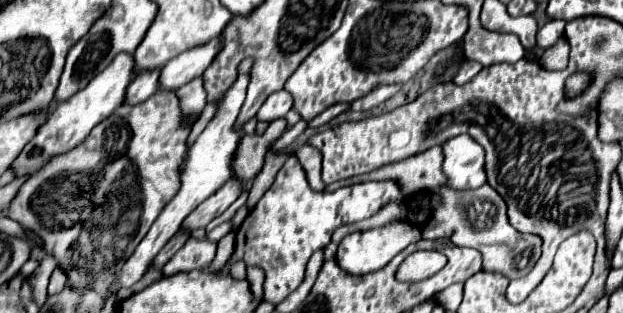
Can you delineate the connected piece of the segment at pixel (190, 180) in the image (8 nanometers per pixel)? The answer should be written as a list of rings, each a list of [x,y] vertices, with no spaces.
[[[242,61],[240,65],[240,73],[238,73],[238,79],[234,83],[234,87],[224,95],[220,107],[218,107],[218,113],[214,115],[214,119],[208,123],[208,127],[202,131],[202,135],[196,139],[196,143],[192,145],[192,151],[190,151],[190,159],[186,163],[186,169],[184,173],[180,175],[182,177],[182,185],[180,185],[180,191],[176,193],[176,197],[164,207],[164,211],[160,213],[160,217],[154,221],[154,225],[150,227],[150,231],[146,233],[146,237],[140,241],[140,247],[136,247],[136,251],[132,253],[132,257],[128,259],[128,263],[124,263],[122,267],[122,277],[120,277],[120,285],[124,289],[132,287],[144,273],[146,269],[150,267],[152,259],[156,257],[156,253],[164,247],[164,243],[180,229],[180,223],[186,219],[186,215],[190,215],[190,211],[194,211],[204,199],[208,199],[214,191],[218,191],[228,179],[230,179],[230,161],[232,161],[232,155],[238,147],[238,141],[240,141],[240,133],[236,133],[232,129],[236,117],[238,117],[238,111],[244,103],[244,97],[246,97],[246,87],[248,87],[248,71],[250,71],[250,65],[252,61]]]

